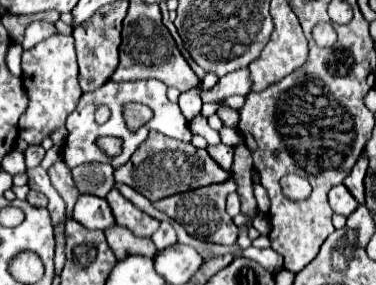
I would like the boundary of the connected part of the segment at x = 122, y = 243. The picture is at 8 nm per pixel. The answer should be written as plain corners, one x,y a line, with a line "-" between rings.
114,225
106,231
106,239
110,249
114,251
116,259
126,259
130,255
144,255
144,257
154,257
156,255
156,245
152,243
152,239
146,237
136,237
134,233
130,233
128,229

